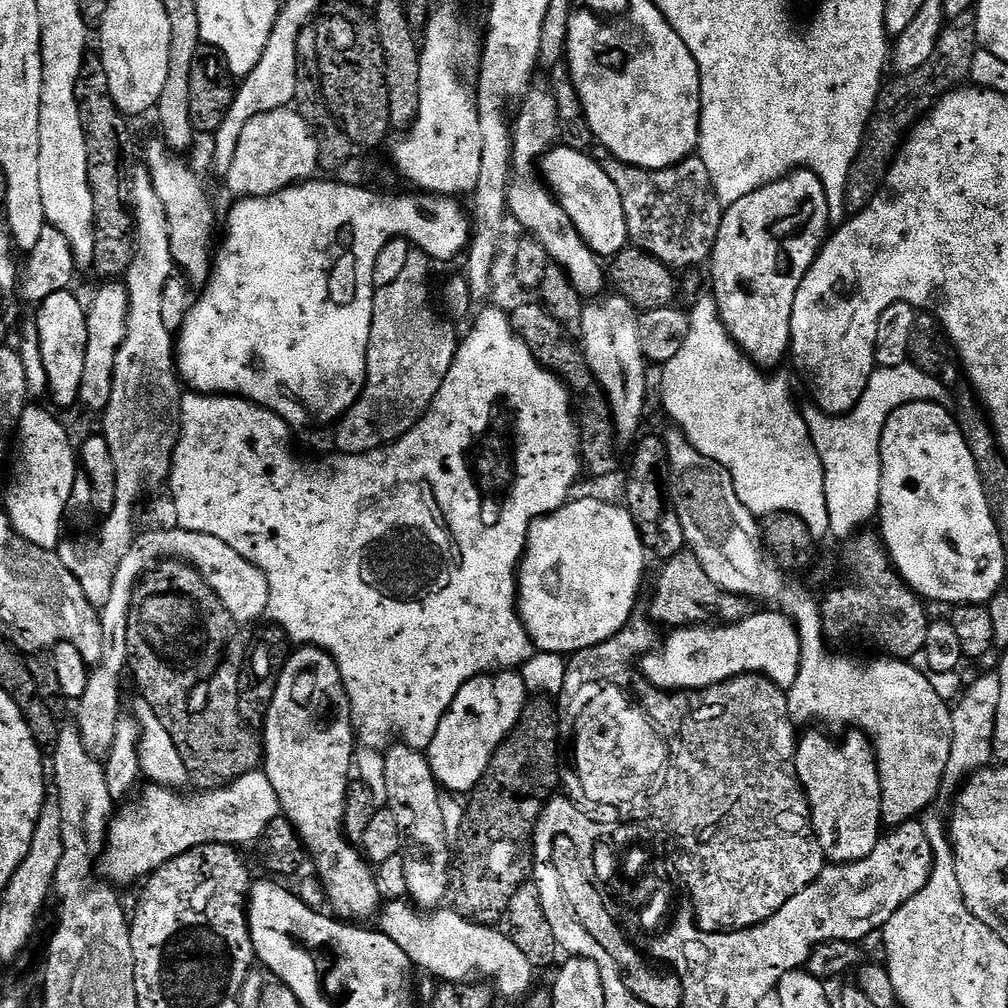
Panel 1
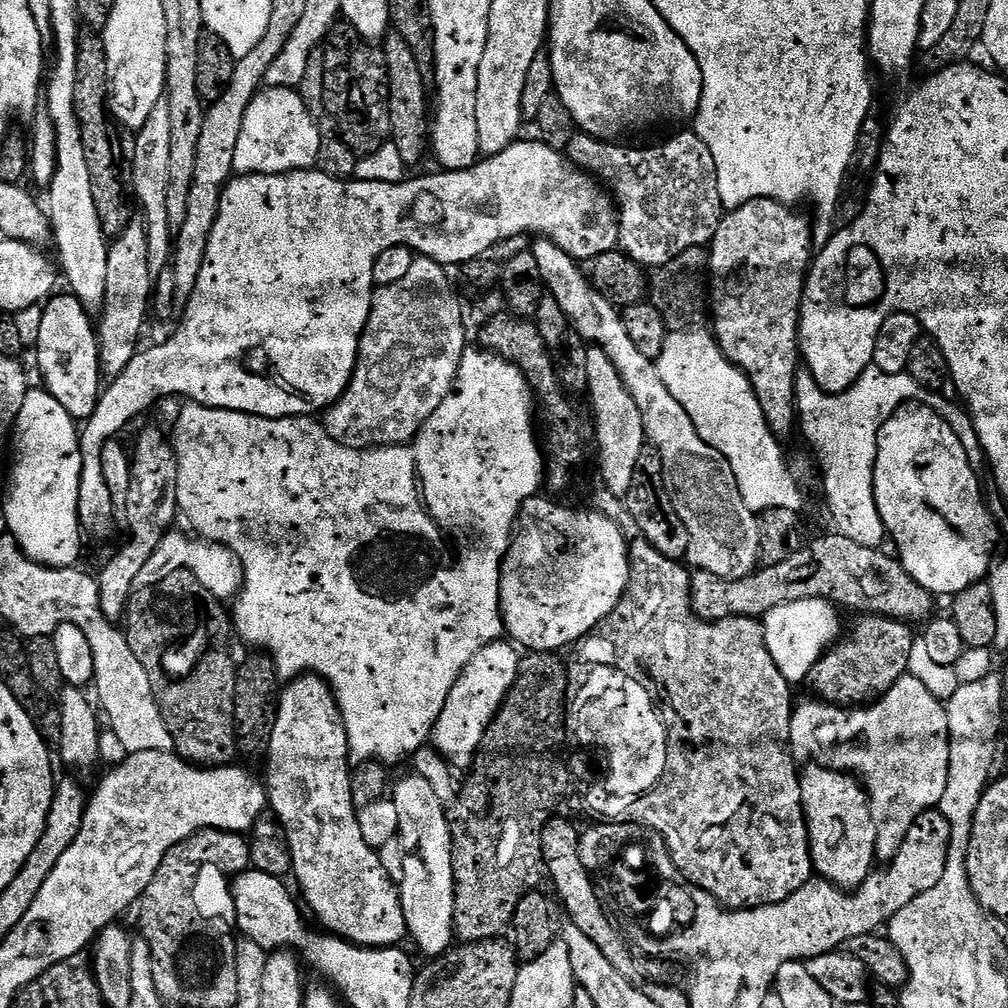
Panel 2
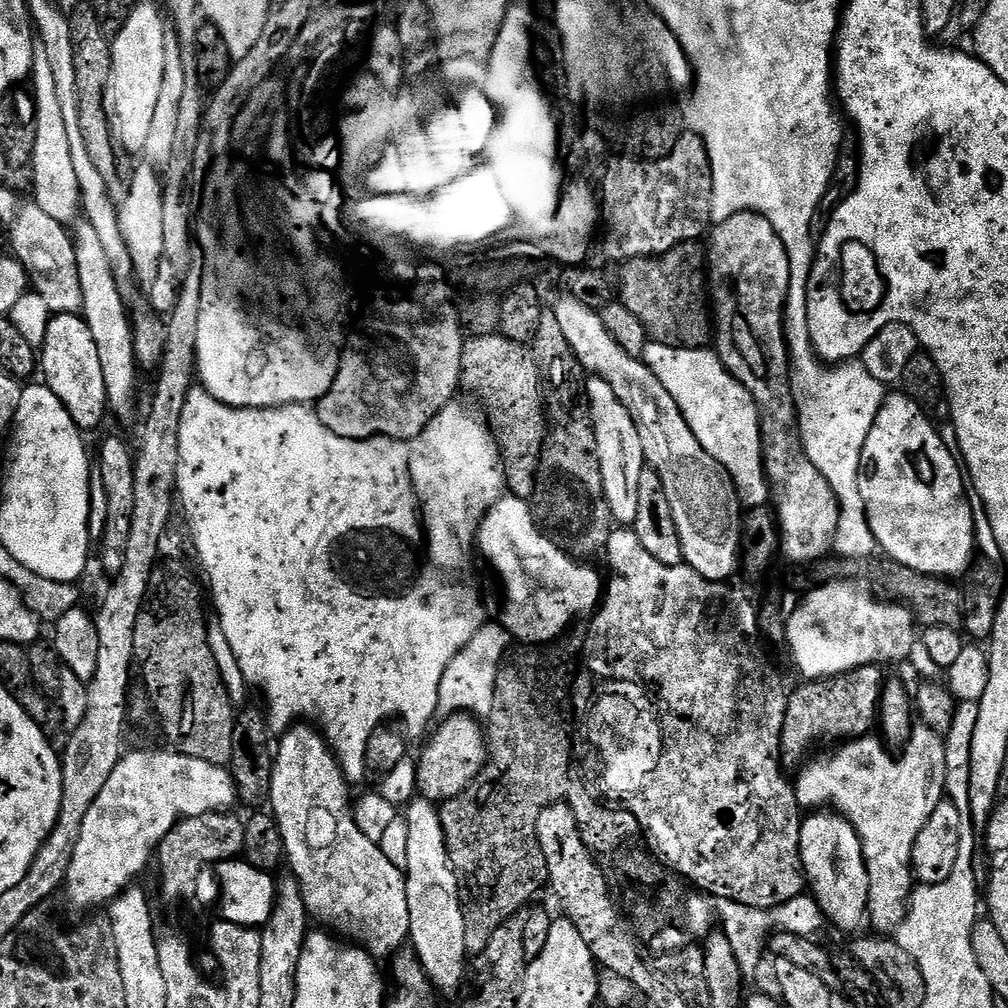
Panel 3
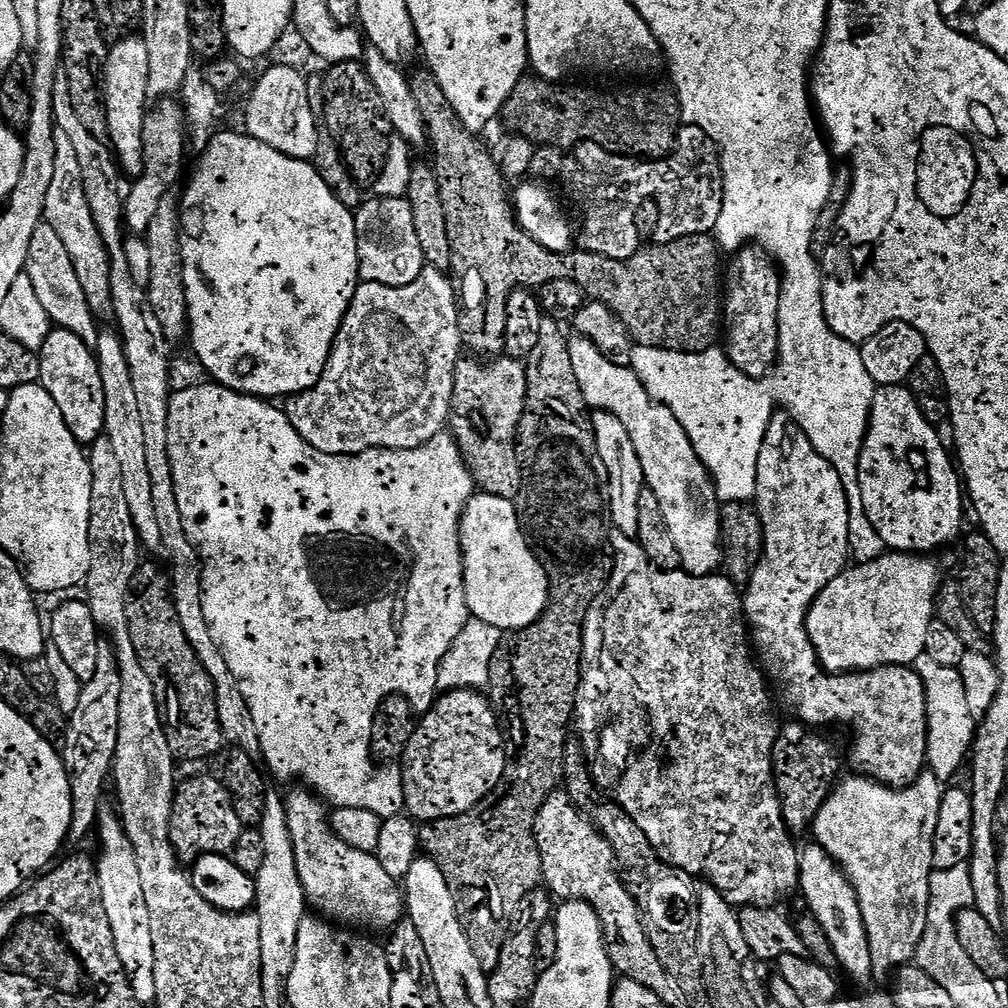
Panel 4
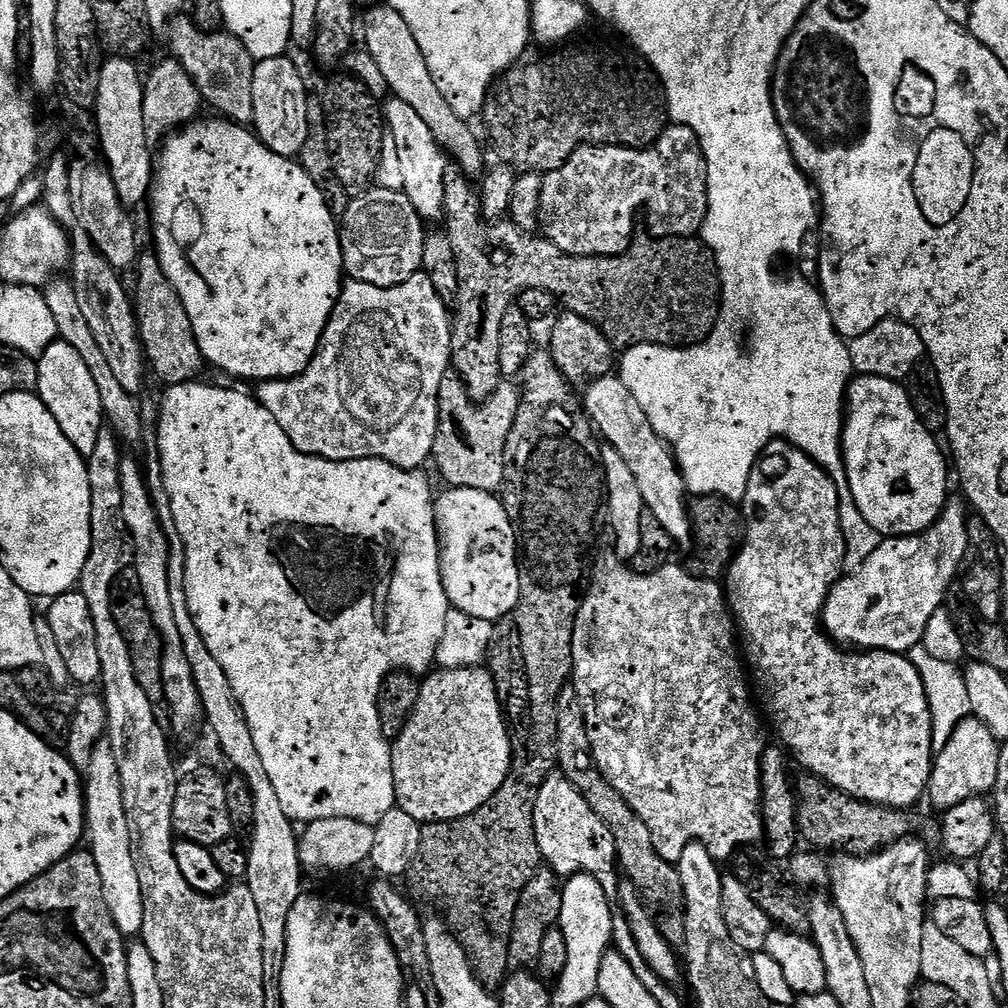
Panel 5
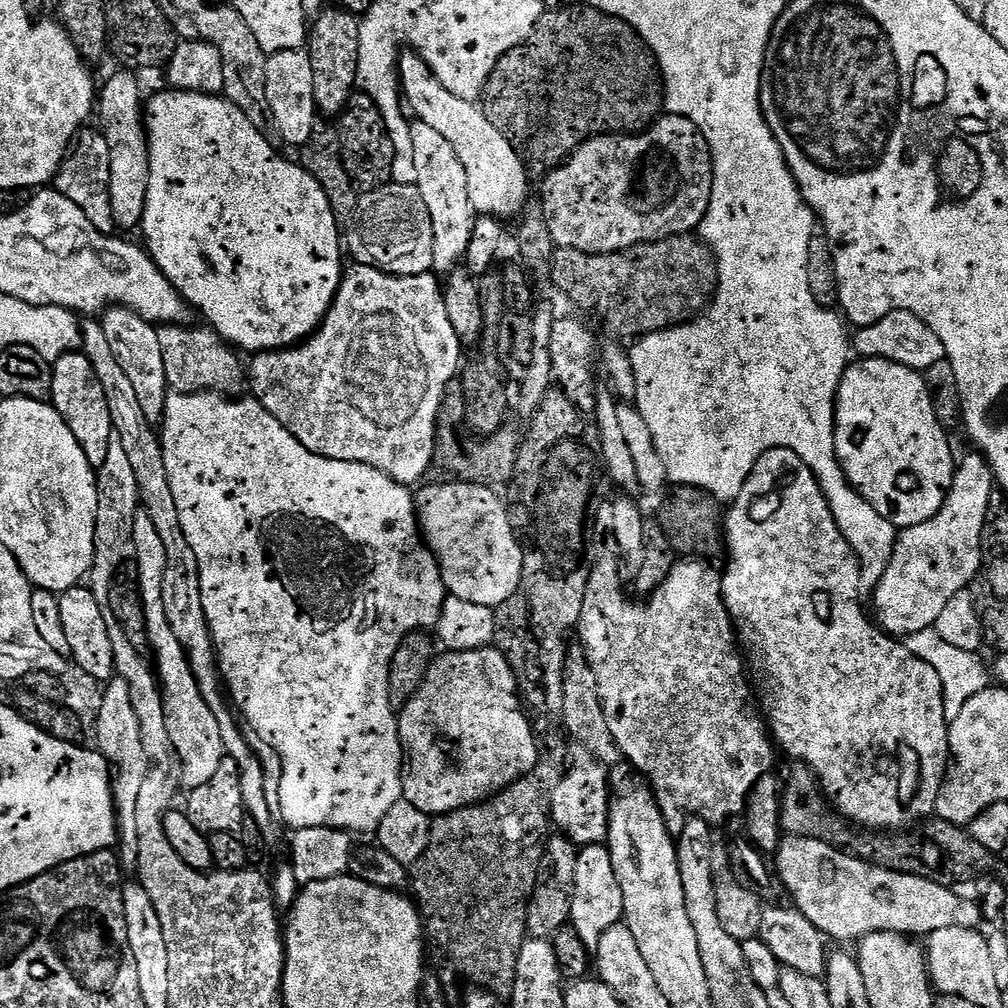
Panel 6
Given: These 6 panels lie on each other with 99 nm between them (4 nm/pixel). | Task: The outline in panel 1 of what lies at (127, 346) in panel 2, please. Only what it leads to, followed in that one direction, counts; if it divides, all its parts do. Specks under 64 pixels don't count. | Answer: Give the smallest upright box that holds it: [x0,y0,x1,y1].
[79,282,128,414]

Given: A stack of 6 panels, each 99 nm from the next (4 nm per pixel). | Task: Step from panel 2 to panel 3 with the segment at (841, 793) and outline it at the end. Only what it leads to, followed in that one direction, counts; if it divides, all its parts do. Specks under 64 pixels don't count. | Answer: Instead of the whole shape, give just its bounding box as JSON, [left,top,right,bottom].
[800,810,868,932]

